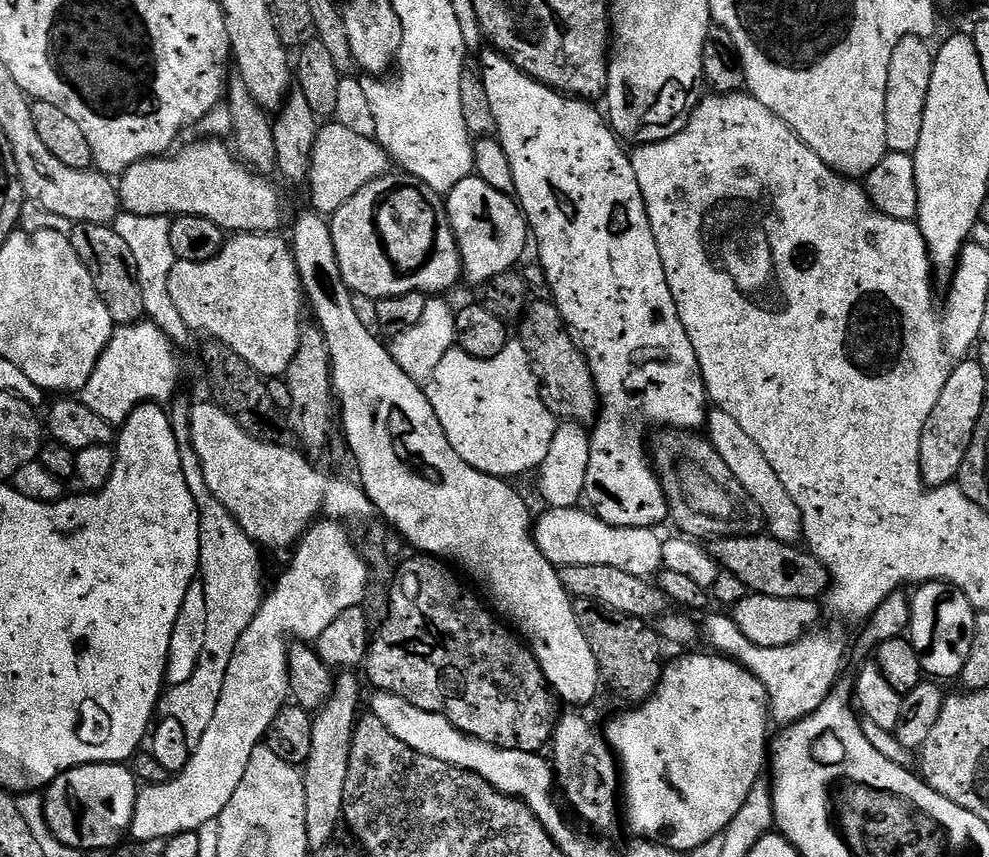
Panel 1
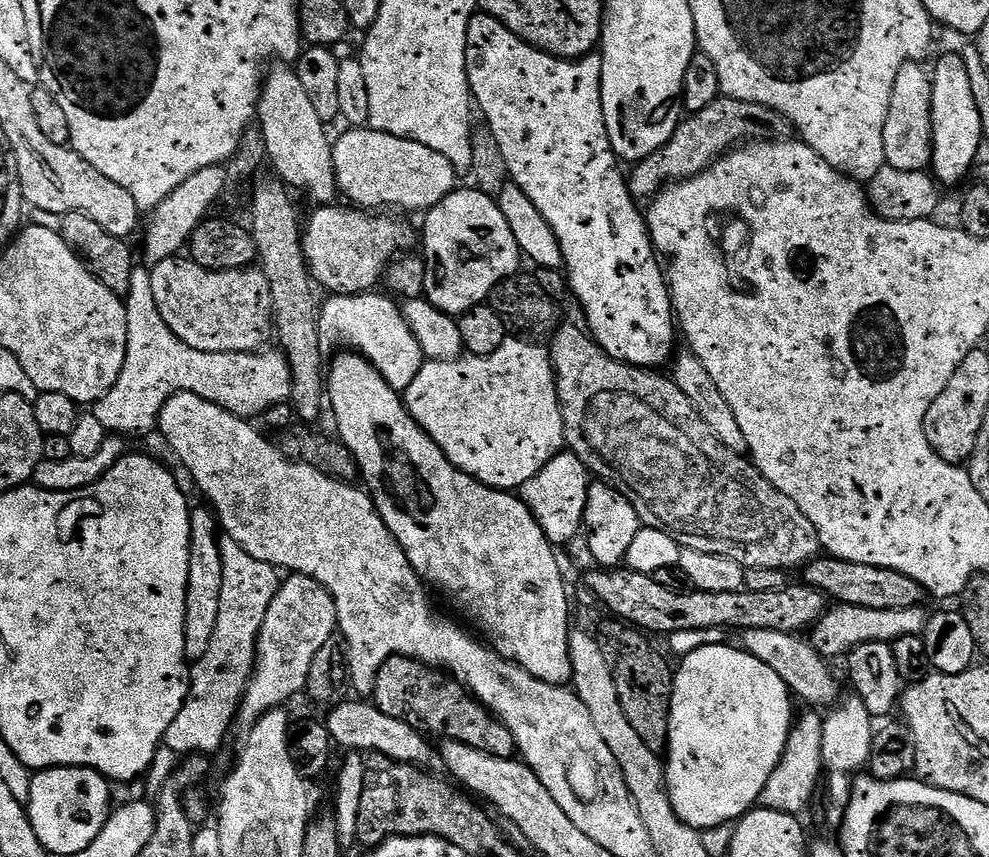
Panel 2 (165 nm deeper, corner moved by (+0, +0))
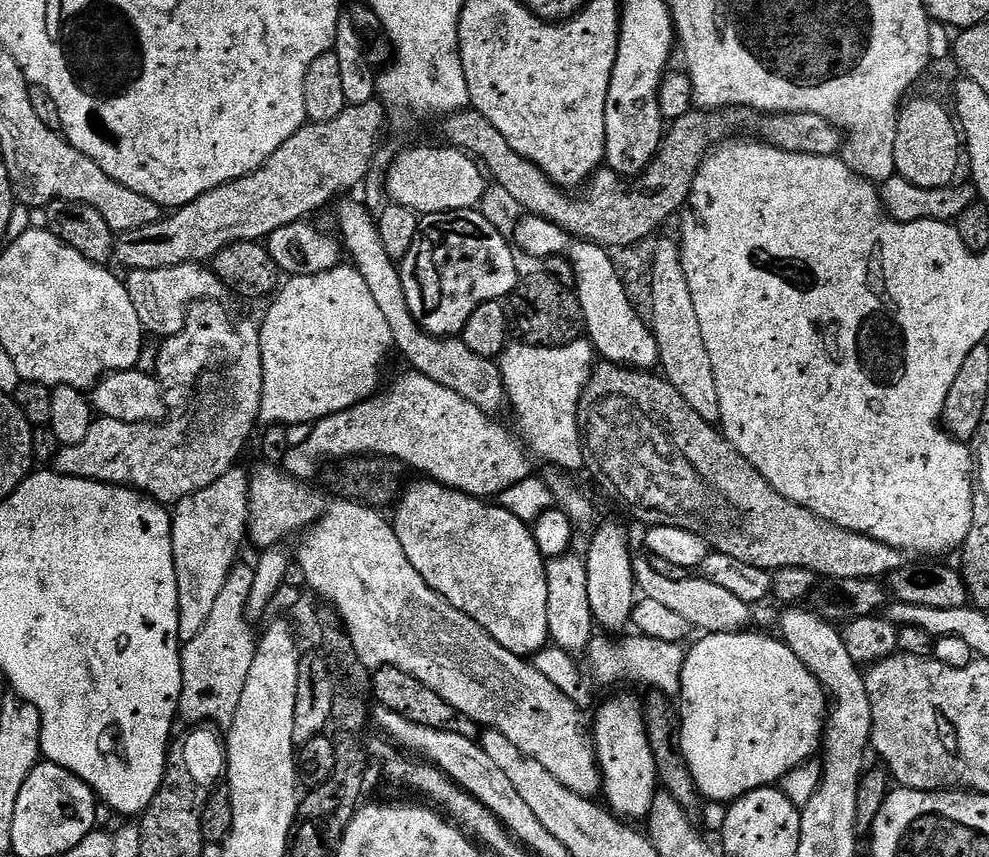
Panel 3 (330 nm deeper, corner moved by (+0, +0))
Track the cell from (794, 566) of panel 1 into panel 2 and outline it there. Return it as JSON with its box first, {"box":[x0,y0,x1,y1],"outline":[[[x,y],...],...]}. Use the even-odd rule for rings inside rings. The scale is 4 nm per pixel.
{"box":[802,554,925,610],"outline":[[[821,554],[809,560],[802,569],[803,583],[823,592],[836,604],[862,606],[870,610],[906,610],[918,608],[925,603],[924,587],[914,578],[906,578],[906,574],[898,574],[898,570],[886,570],[878,566],[862,566],[858,562],[838,560],[835,556]]]}

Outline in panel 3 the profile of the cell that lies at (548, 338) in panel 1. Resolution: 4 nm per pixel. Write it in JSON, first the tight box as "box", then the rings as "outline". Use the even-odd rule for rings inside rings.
{"box":[580,362,906,581],"outline":[[[600,362],[592,369],[592,377],[588,380],[588,385],[584,387],[584,393],[580,399],[580,436],[584,440],[584,454],[586,457],[587,471],[592,471],[592,476],[613,496],[616,500],[621,500],[624,504],[632,507],[632,512],[644,523],[644,526],[657,528],[658,526],[678,526],[691,532],[698,533],[707,542],[709,549],[730,554],[738,558],[738,562],[750,562],[750,566],[775,570],[777,568],[789,568],[790,566],[802,566],[802,570],[810,570],[817,578],[828,576],[829,581],[841,580],[842,578],[870,578],[880,580],[887,578],[899,568],[905,567],[906,556],[899,548],[886,546],[886,542],[878,542],[866,534],[858,534],[846,530],[842,526],[829,522],[824,514],[819,511],[811,512],[806,510],[806,506],[798,506],[798,502],[790,502],[758,474],[758,470],[749,460],[743,457],[741,449],[735,443],[727,440],[723,431],[717,425],[707,424],[690,406],[686,403],[686,398],[678,394],[678,390],[669,380],[665,380],[663,375],[652,370],[641,370],[639,368],[625,368],[623,364],[609,364]]]}

